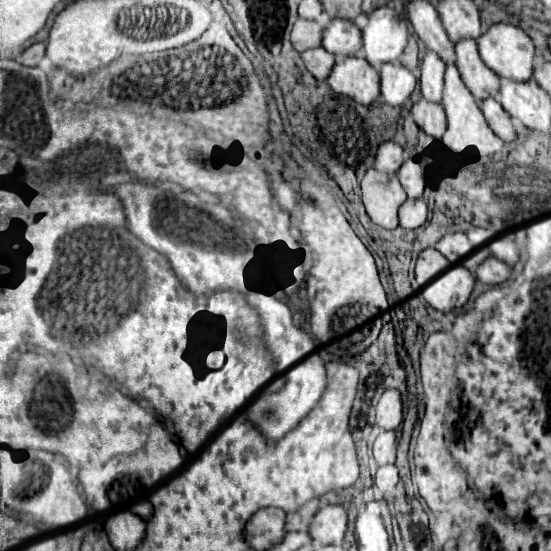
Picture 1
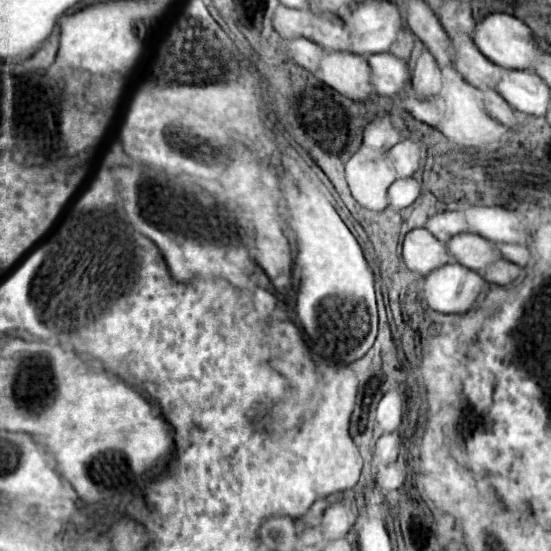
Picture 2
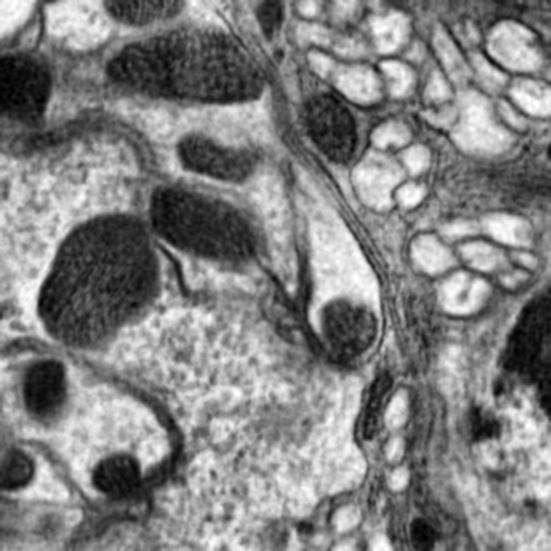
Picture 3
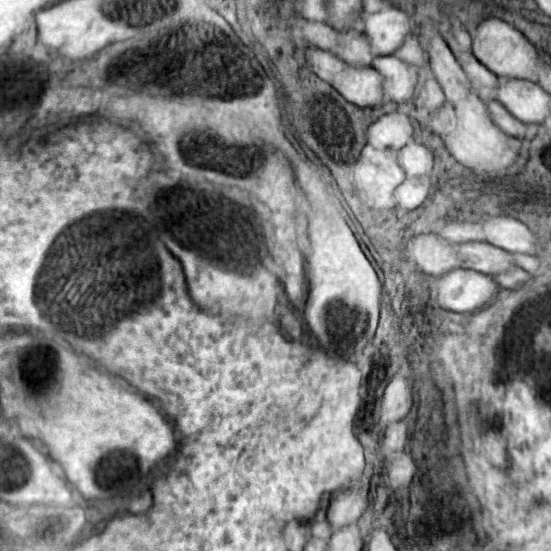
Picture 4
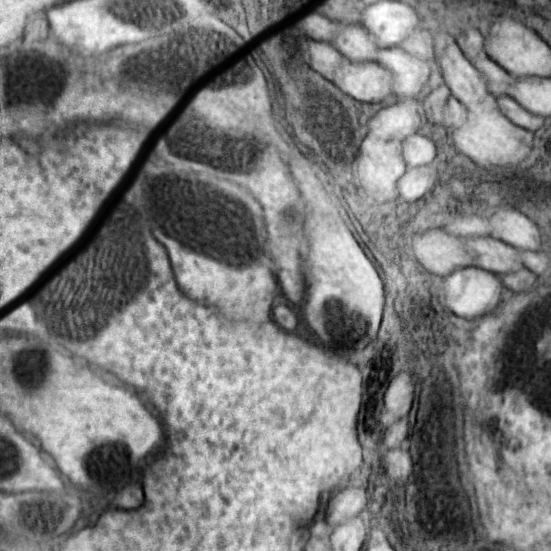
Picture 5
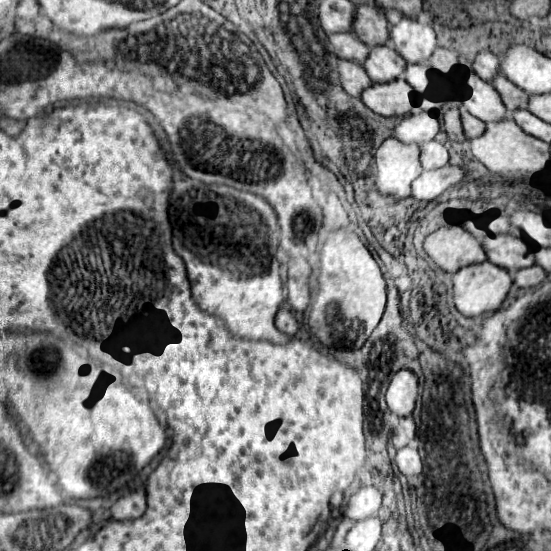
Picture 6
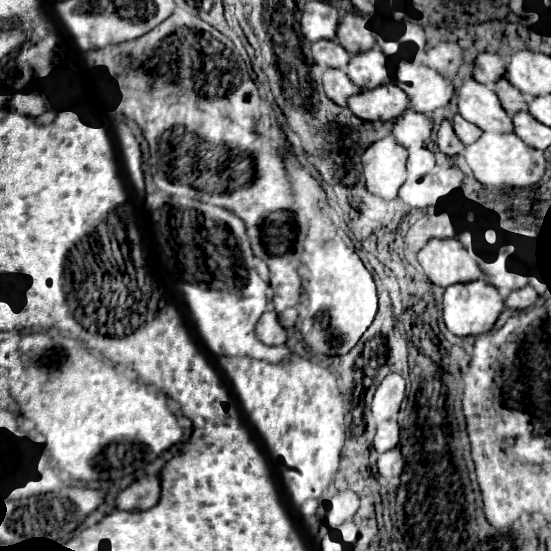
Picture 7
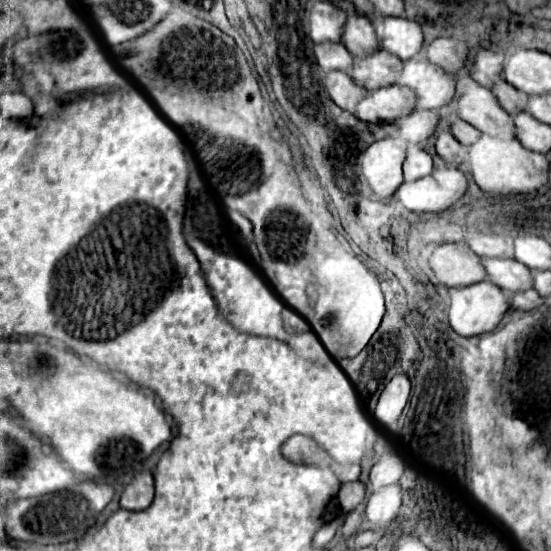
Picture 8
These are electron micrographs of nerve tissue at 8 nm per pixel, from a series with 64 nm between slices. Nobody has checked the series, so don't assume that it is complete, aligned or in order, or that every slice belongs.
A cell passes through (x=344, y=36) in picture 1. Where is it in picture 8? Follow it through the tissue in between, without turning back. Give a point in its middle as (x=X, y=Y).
(x=380, y=71)

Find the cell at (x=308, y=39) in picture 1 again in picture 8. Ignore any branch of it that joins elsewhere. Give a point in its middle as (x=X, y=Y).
(x=333, y=58)

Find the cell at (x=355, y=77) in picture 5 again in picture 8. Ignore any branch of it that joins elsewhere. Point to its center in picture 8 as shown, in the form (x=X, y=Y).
(x=395, y=103)

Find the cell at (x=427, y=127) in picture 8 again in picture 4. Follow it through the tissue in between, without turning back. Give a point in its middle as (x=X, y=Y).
(x=392, y=132)

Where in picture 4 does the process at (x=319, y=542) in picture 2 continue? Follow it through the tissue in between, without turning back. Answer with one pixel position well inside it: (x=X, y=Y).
(x=322, y=531)

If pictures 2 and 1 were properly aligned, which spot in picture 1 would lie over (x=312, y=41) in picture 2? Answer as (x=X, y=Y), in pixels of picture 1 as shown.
(x=331, y=52)

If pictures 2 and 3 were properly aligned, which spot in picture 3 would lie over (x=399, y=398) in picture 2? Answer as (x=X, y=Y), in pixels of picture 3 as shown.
(x=404, y=402)

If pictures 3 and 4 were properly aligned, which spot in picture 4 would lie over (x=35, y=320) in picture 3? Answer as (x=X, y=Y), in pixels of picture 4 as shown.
(x=29, y=306)

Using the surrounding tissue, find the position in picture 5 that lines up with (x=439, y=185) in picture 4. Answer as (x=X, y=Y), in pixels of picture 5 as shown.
(x=439, y=175)

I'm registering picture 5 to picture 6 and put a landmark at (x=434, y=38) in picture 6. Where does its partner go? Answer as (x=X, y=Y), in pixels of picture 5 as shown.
(x=418, y=20)

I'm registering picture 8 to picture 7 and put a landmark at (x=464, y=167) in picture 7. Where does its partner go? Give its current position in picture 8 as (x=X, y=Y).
(x=461, y=169)

